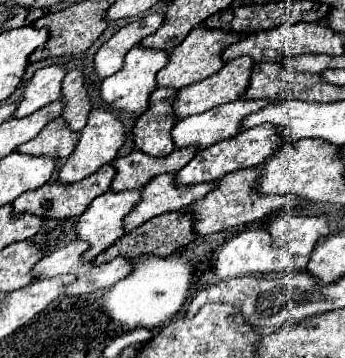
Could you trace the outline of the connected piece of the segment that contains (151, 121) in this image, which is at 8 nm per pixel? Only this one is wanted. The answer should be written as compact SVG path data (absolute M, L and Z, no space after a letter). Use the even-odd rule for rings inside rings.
M172 87L156 89L156 93L152 93L148 111L136 121L136 127L134 127L136 149L152 157L164 157L174 151L174 141L170 131L178 121L172 111L176 93L178 89L172 89ZM156 149L166 149L166 151L156 151Z

